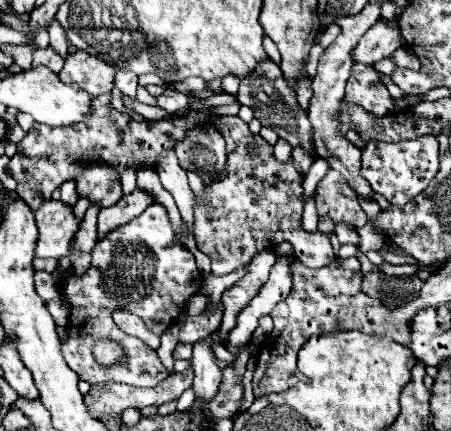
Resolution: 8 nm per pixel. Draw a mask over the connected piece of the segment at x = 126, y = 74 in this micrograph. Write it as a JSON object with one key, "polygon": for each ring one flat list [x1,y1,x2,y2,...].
{"polygon":[[118,69,114,85,116,85,122,93,126,93,128,97,134,97,134,95,136,95,136,87,138,87,138,77,136,77,132,71]]}

